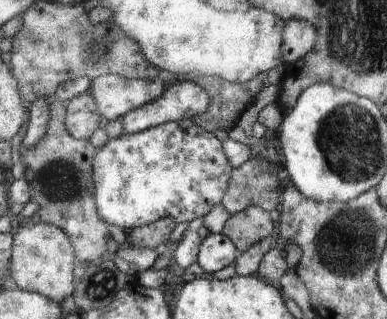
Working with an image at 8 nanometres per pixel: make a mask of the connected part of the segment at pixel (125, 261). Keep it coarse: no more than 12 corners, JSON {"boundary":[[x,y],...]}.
{"boundary":[[121,248],[112,256],[122,272],[140,276],[162,249]]}

